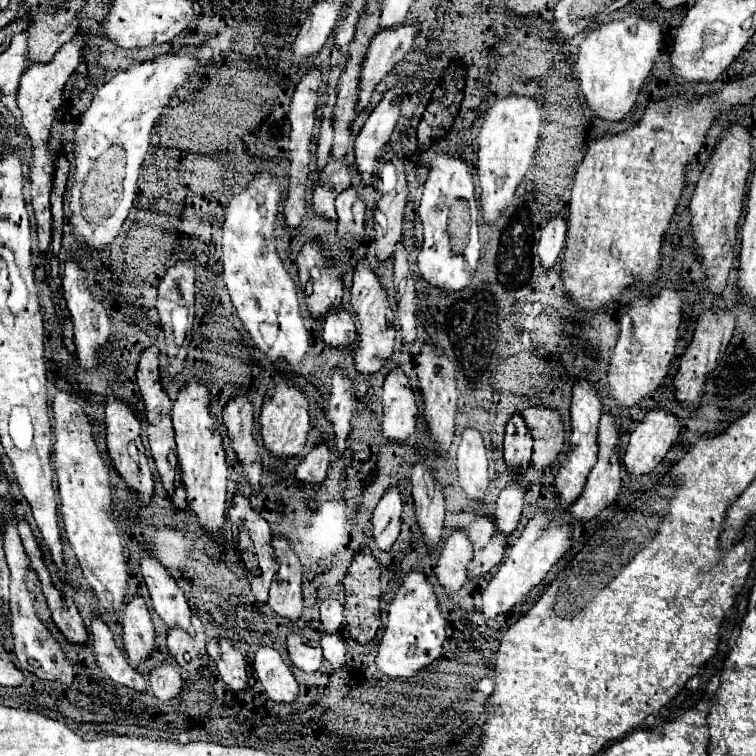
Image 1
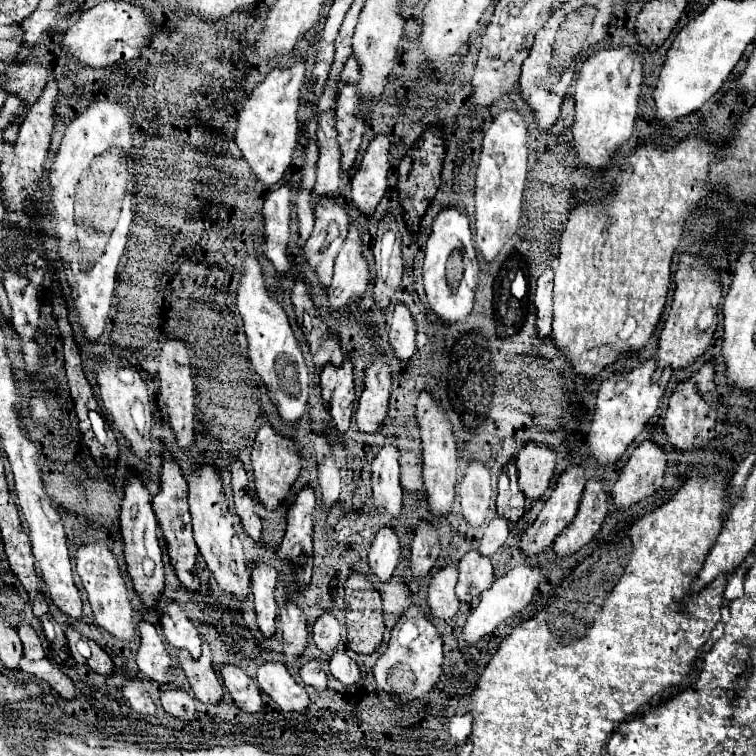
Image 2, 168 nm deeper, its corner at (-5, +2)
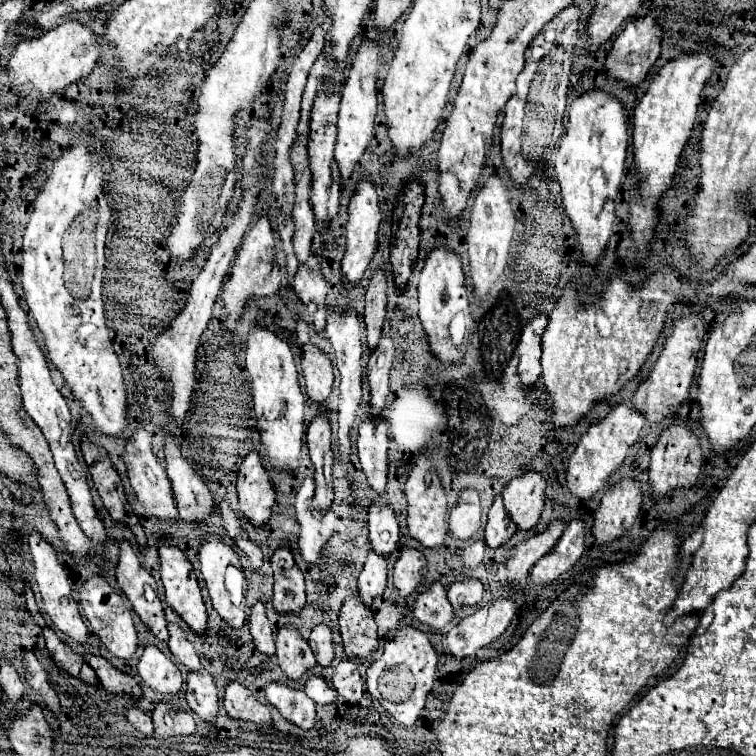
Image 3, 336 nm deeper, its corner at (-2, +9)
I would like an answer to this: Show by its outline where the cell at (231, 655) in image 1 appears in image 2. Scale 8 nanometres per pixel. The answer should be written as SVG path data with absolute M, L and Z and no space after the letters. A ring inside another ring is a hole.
M224 666L222 668L222 684L240 710L244 710L248 714L256 714L262 710L264 704L262 704L260 688L258 688L256 680L246 676L240 668Z

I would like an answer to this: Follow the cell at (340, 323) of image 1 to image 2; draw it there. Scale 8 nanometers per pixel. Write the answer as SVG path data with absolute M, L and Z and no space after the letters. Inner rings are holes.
M344 362L340 368L326 366L320 374L320 386L322 386L322 398L330 408L336 436L342 436L352 418L352 406L354 406L354 382L352 382L352 364Z

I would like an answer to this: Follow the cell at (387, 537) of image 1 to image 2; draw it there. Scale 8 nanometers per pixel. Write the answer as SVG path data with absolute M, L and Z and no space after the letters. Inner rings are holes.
M386 526L378 532L370 552L368 552L368 566L370 566L370 572L386 582L390 580L396 564L398 564L398 558L400 558L400 544L398 544L398 536L394 532L394 528Z

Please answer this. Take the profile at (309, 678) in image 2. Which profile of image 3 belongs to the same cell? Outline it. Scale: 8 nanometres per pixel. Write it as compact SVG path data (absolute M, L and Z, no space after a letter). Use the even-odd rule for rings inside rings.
M309 675L307 683L305 683L305 693L319 705L325 705L325 703L331 703L335 701L337 693L327 685L327 681L319 675Z

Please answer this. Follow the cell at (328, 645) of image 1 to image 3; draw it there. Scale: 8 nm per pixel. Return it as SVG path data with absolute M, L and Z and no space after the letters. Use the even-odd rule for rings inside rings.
M343 659L337 663L333 671L333 687L339 695L343 695L349 703L357 703L363 695L363 681L357 669L357 663L353 659Z

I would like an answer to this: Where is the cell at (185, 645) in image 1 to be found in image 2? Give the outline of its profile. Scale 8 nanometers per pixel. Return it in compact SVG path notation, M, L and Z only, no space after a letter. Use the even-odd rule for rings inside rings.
M202 639L202 652L198 660L194 660L188 652L182 652L182 650L178 652L176 658L188 676L194 696L202 704L216 704L224 696L224 688L218 682L218 676L214 672L212 654L206 640Z

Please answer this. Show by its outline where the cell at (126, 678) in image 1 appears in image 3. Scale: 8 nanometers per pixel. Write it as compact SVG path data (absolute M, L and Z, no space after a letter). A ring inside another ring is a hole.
M127 705L127 713L125 717L137 727L137 731L141 731L143 735L151 735L153 733L153 719L149 713L145 713L143 709L135 707L135 705Z

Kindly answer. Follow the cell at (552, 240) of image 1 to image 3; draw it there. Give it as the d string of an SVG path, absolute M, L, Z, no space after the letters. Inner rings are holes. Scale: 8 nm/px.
M537 313L523 325L521 341L519 341L519 375L525 387L539 385L541 375L541 333L547 323L547 313Z

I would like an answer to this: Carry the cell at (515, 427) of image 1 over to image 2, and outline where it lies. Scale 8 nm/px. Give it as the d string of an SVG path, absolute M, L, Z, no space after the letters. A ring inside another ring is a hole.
M514 462L506 464L506 468L502 470L502 476L498 482L496 512L498 512L498 516L506 516L512 522L518 522L524 516L524 496L518 488Z

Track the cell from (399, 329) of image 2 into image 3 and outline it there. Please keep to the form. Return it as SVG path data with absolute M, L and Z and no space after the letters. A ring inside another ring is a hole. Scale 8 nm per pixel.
M391 337L383 339L375 351L371 353L369 365L367 365L367 379L371 387L371 407L373 407L373 417L381 415L385 407L385 397L389 393L389 369L395 359L395 343Z

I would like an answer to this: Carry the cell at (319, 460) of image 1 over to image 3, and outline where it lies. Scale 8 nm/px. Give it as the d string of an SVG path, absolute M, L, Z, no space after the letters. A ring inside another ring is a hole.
M289 545L275 549L269 557L273 575L275 575L275 593L273 607L277 613L301 611L305 605L305 579L301 569L293 559Z

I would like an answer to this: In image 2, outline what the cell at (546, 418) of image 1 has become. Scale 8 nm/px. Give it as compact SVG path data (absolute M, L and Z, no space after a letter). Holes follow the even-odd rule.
M532 442L520 450L516 466L518 466L518 484L526 500L544 498L554 474L556 452Z

